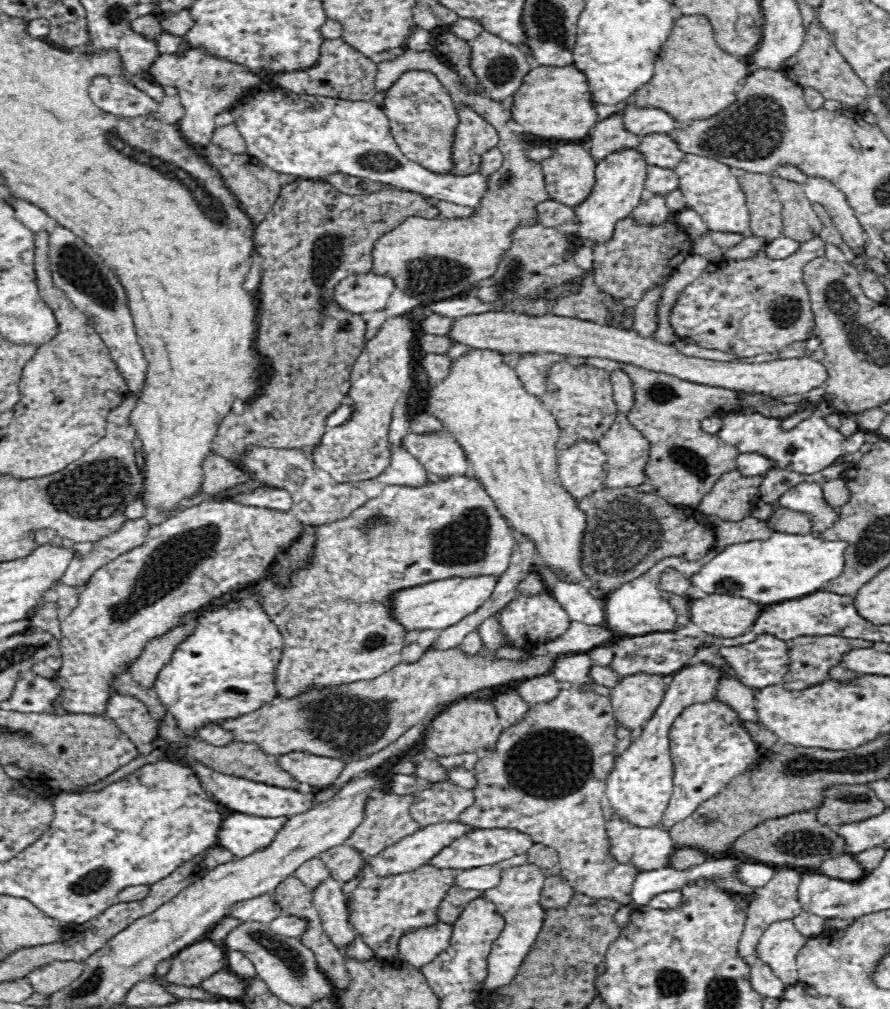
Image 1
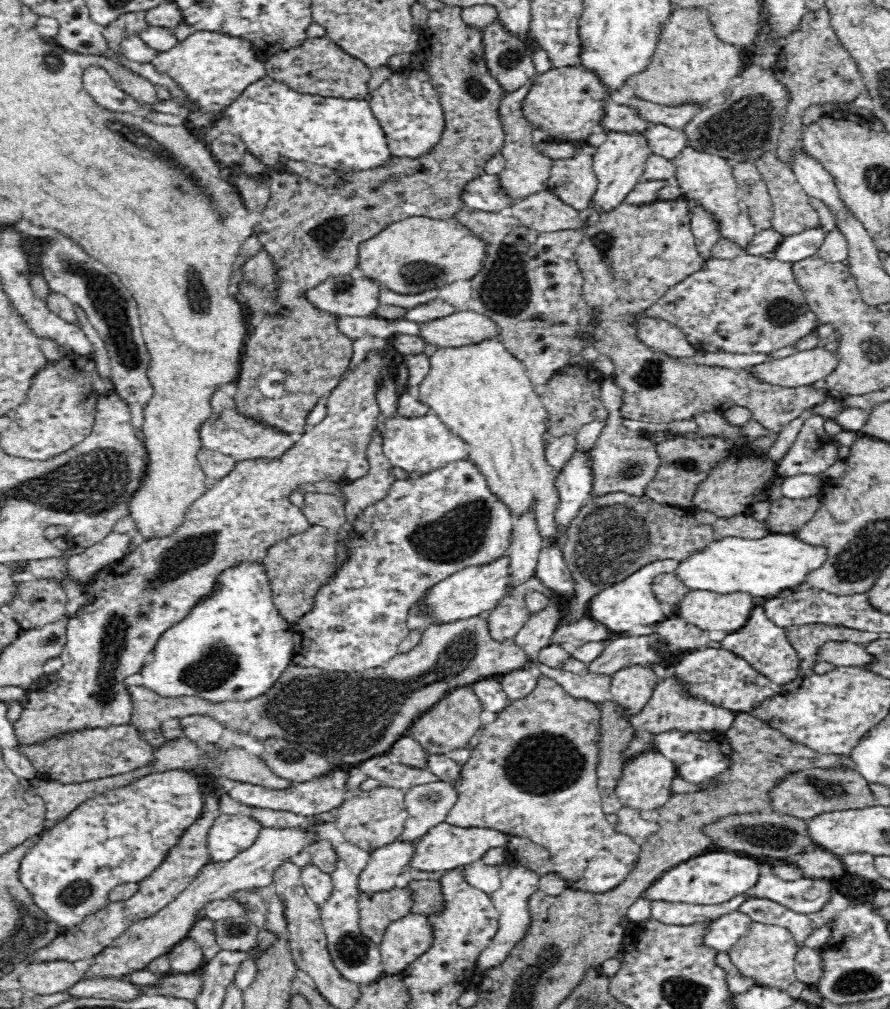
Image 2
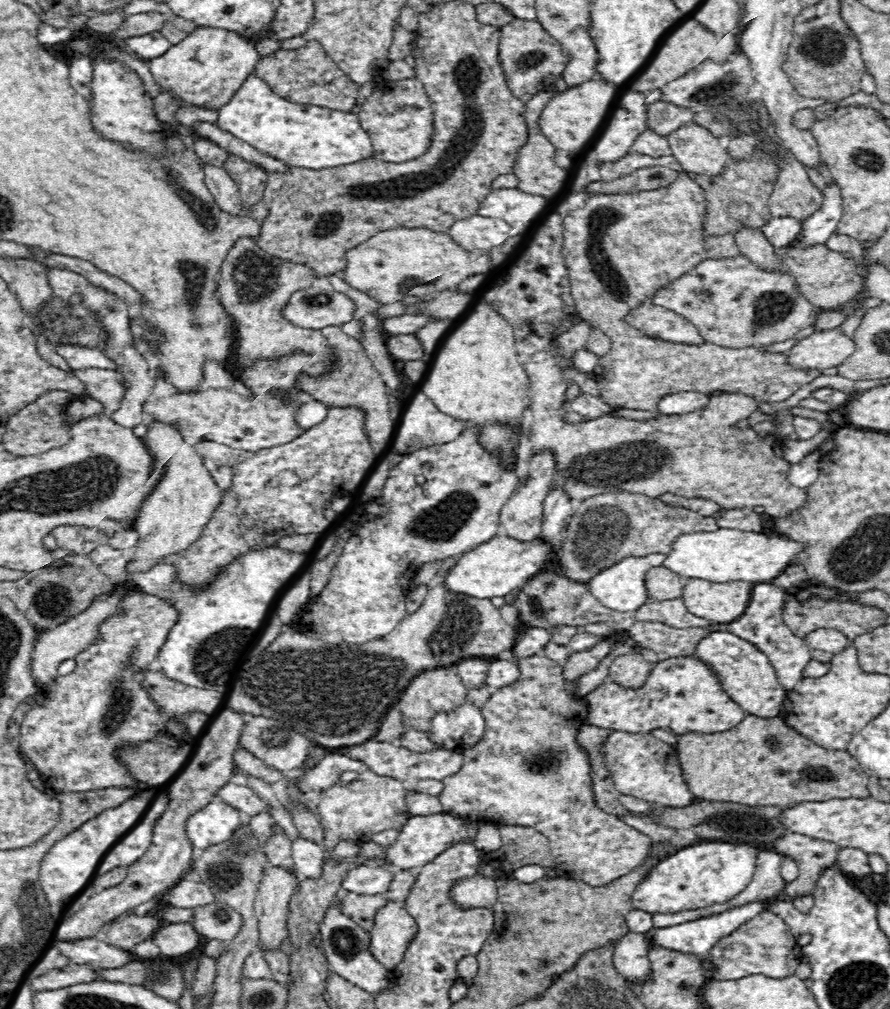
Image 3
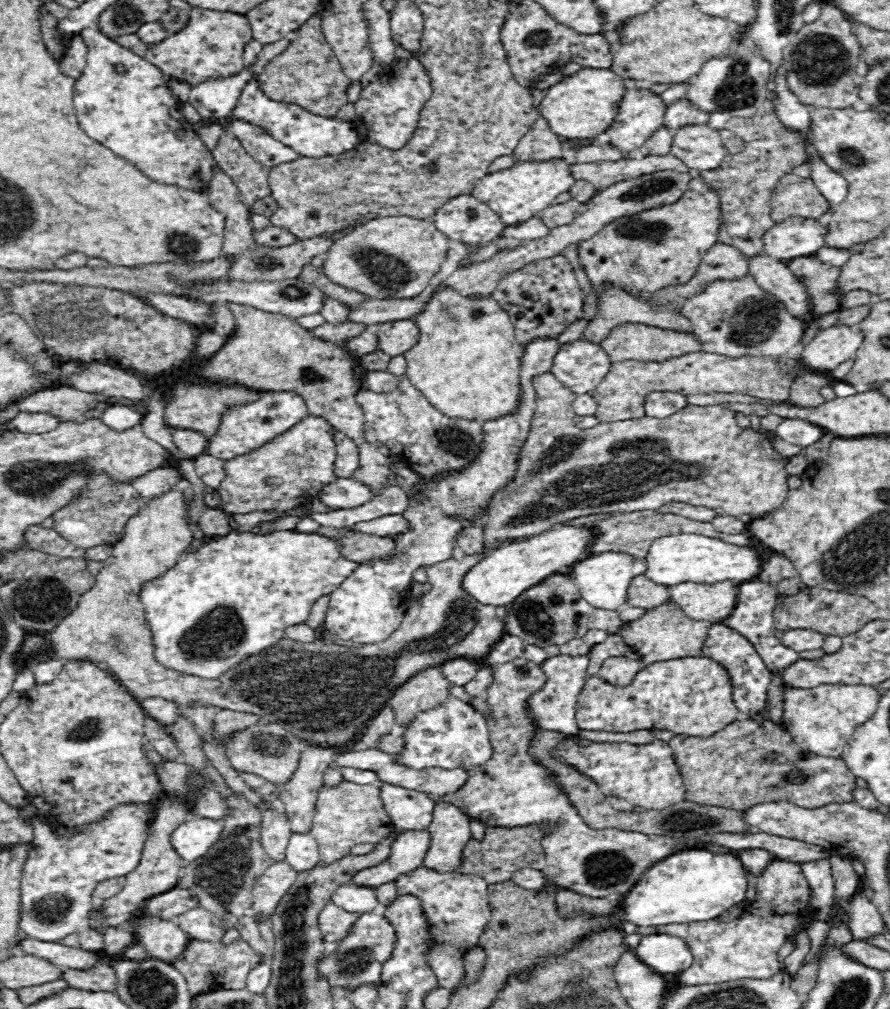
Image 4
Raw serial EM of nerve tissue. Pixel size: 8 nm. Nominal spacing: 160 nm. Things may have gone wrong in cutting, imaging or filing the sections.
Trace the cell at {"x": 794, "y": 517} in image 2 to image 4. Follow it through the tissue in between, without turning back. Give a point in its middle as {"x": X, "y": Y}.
{"x": 700, "y": 457}

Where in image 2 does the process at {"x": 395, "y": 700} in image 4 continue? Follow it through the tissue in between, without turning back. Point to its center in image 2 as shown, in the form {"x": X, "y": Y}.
{"x": 450, "y": 726}

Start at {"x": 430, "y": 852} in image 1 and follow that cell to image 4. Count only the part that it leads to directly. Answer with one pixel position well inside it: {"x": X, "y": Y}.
{"x": 358, "y": 899}

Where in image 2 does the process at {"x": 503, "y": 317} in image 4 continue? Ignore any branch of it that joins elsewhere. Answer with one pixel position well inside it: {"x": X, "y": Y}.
{"x": 481, "y": 393}

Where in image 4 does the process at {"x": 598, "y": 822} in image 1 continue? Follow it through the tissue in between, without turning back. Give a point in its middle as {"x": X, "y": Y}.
{"x": 511, "y": 791}

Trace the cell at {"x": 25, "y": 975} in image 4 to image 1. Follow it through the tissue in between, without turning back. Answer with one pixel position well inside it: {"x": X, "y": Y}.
{"x": 56, "y": 976}

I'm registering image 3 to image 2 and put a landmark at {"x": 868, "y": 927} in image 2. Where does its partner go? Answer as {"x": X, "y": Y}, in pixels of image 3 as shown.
{"x": 873, "y": 921}

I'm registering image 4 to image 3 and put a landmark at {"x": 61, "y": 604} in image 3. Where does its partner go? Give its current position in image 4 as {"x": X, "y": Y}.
{"x": 48, "y": 605}

